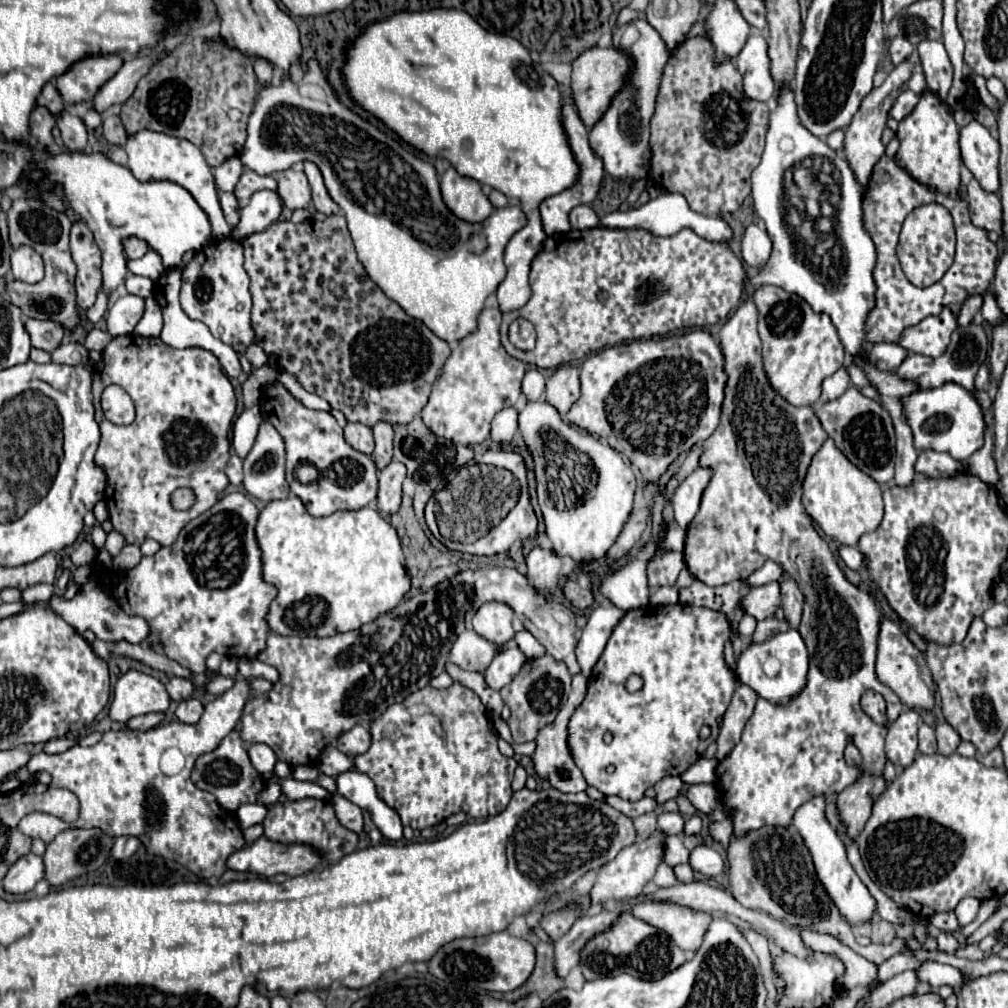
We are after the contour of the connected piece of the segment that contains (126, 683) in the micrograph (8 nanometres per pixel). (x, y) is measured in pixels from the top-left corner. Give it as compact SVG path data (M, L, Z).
M128 671L114 685L114 699L108 717L126 723L136 715L166 713L168 705L170 697L158 679L140 671Z

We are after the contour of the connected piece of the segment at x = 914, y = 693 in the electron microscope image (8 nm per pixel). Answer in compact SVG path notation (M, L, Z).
M882 617L882 621L880 621L876 675L908 707L912 707L912 709L932 709L932 705L934 705L934 681L926 673L926 661L924 661L924 657L912 645L912 641L898 629L898 625L894 621L886 619L886 617Z

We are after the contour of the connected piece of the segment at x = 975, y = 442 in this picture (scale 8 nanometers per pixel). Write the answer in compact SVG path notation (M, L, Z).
M946 383L938 389L926 389L920 393L912 393L902 399L904 413L914 431L914 447L946 451L956 461L966 461L974 451L984 445L984 419L982 409L972 393L962 389L956 383Z

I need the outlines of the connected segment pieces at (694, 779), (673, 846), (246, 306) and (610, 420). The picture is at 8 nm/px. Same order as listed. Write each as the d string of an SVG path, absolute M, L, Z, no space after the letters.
M700 757L684 775L682 781L688 785L698 785L698 783L706 783L712 785L714 783L714 769L716 769L718 761L716 759L704 759Z
M668 835L664 845L664 861L674 867L680 863L688 863L688 857L690 857L690 851L684 847L682 839L678 835Z
M212 241L206 245L206 249L200 249L182 271L180 301L190 319L206 323L210 333L222 343L230 345L238 355L244 355L246 349L254 343L254 327L250 321L250 277L244 269L240 241Z
M694 329L684 335L672 335L664 339L632 341L616 347L606 347L590 355L580 367L582 395L566 413L566 421L606 439L610 447L624 453L632 467L644 481L658 481L658 477L668 469L668 465L696 443L704 443L710 433L718 427L726 371L724 357L718 341L702 329Z

